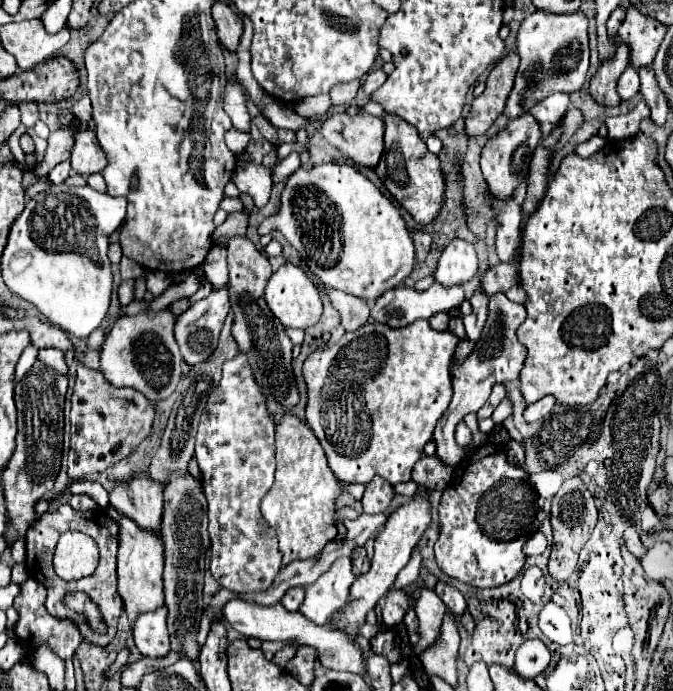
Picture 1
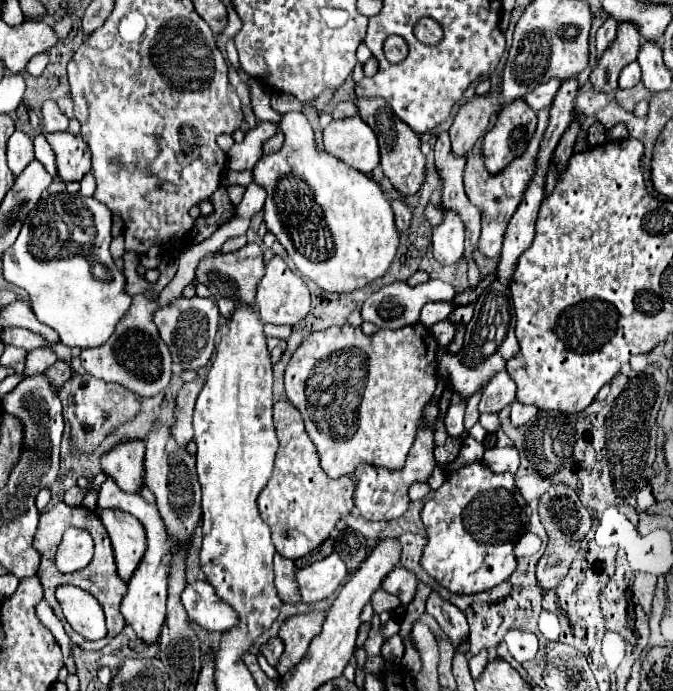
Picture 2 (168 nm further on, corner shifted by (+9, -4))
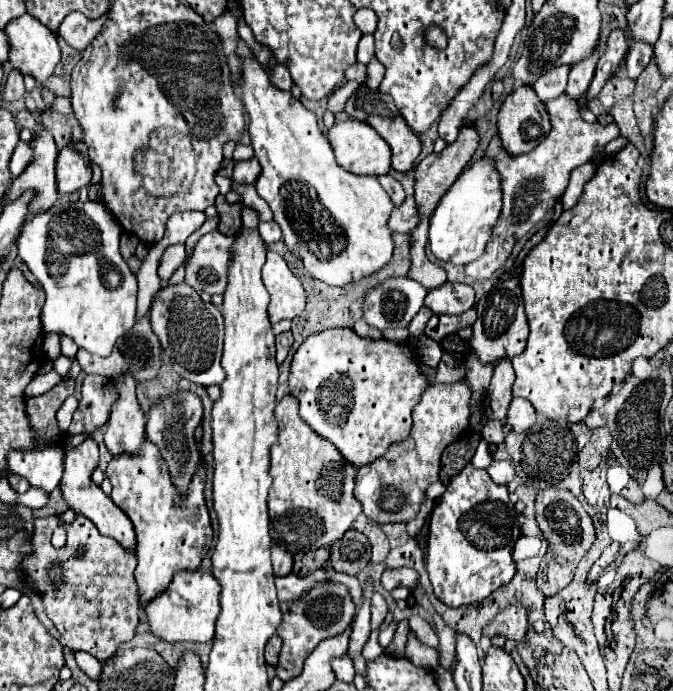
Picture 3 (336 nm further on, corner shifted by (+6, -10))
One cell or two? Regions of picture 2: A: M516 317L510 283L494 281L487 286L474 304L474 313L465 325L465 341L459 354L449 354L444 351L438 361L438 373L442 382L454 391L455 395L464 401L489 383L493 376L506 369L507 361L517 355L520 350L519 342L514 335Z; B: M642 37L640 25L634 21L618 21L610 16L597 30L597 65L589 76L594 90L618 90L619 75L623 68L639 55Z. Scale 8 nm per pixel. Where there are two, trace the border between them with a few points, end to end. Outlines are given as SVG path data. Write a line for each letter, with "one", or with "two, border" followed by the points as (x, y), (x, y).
A: one
B: two, border (618, 21), (614, 39), (600, 56), (600, 59)

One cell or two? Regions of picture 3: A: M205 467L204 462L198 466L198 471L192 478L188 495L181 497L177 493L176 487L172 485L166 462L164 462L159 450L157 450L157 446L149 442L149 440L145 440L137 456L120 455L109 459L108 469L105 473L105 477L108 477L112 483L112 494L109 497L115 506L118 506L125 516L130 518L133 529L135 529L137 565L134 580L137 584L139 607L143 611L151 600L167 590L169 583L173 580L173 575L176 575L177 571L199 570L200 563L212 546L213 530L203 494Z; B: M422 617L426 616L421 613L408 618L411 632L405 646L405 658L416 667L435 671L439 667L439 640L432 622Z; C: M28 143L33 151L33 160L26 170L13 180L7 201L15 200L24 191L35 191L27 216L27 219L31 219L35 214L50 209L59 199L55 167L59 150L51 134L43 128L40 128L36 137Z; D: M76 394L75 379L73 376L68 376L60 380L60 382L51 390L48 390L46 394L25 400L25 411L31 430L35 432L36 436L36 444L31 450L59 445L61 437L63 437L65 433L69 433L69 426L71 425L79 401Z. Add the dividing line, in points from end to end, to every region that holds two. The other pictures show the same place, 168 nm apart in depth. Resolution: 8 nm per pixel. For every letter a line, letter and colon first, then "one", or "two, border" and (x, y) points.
A: one
B: two, border (410, 633), (420, 642), (431, 646), (437, 652)
C: one
D: two, border (75, 395), (71, 394), (61, 404), (55, 414), (57, 426), (63, 434)

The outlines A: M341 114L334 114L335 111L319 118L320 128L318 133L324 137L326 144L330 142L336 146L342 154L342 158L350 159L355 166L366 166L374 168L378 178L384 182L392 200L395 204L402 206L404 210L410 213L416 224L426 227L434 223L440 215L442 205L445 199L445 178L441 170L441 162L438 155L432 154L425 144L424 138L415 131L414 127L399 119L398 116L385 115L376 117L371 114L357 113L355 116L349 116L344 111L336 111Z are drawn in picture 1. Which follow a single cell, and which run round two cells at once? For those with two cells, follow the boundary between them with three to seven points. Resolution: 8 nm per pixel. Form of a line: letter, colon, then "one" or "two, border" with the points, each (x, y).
A: two, border (383, 117), (384, 146), (374, 168)

